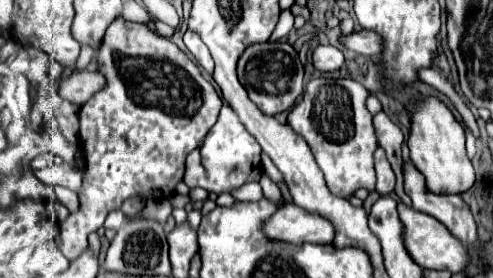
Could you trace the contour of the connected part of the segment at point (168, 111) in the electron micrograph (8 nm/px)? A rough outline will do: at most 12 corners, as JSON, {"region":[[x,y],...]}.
{"region":[[116,17],[80,107],[70,261],[132,195],[166,199],[220,95],[178,45]]}

